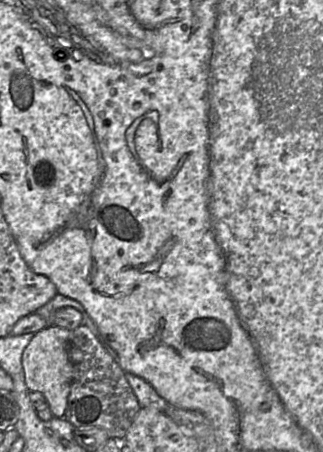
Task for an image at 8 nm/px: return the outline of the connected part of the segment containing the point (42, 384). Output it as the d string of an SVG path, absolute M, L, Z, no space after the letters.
M47 326L35 333L22 354L22 366L26 387L30 392L42 393L54 417L63 418L67 408L73 367L69 358L68 346L70 330L57 326Z

